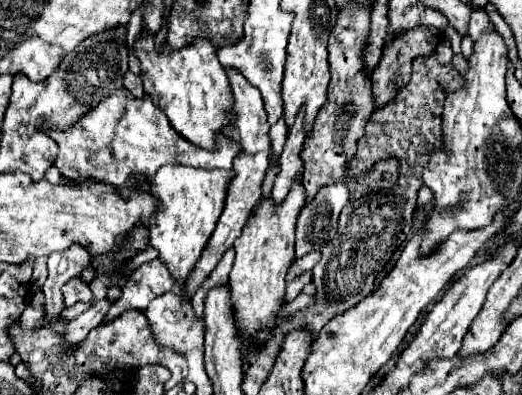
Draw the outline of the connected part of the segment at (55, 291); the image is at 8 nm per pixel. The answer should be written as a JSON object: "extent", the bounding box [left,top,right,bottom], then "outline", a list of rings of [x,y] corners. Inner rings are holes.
{"extent":[43,245,91,321],"outline":[[[71,245],[71,249],[67,249],[63,253],[51,253],[51,257],[47,261],[49,277],[43,283],[43,293],[47,299],[45,317],[49,321],[59,317],[61,311],[65,309],[61,287],[69,279],[77,277],[89,265],[91,265],[91,253],[87,253],[87,249],[79,249],[79,245]]]}

